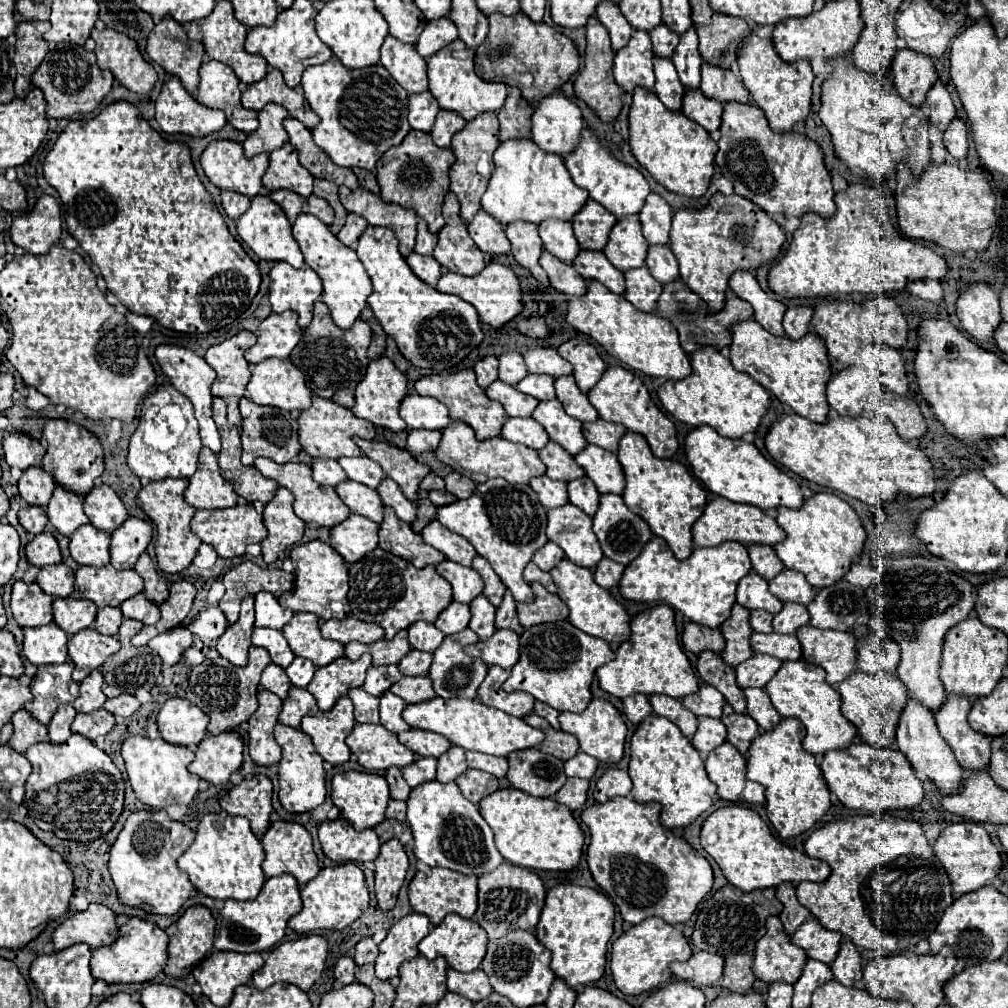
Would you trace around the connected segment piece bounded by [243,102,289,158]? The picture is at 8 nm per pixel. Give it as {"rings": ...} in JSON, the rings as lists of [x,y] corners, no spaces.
{"rings":[[[273,102],[267,104],[259,112],[259,128],[251,132],[243,142],[245,154],[251,158],[255,154],[261,154],[261,152],[271,154],[273,150],[281,148],[281,144],[287,142],[287,132],[283,128],[283,118],[287,116],[289,114],[281,104],[273,104]]]}

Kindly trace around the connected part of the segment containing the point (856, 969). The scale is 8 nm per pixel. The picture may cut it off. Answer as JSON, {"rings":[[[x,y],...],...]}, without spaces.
{"rings":[[[843,942],[841,950],[831,964],[833,978],[839,980],[845,986],[859,986],[863,980],[863,968],[861,968],[861,954],[855,944]]]}

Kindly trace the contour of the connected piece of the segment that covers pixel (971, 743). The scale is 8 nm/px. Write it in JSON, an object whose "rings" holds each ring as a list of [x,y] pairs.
{"rings":[[[949,694],[945,704],[933,712],[941,736],[953,748],[955,758],[967,770],[985,770],[989,764],[989,748],[991,738],[975,732],[969,722],[967,714],[971,708],[971,700],[967,696]]]}

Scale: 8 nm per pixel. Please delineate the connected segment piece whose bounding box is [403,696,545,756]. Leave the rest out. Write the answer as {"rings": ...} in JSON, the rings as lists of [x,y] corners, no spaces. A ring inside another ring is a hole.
{"rings":[[[433,698],[429,702],[419,702],[419,704],[409,704],[403,710],[405,722],[409,722],[413,728],[437,732],[445,736],[449,742],[465,748],[465,750],[477,750],[493,756],[507,756],[515,750],[525,750],[539,746],[545,734],[539,728],[533,728],[525,724],[523,718],[505,714],[503,710],[485,706],[479,698],[473,700],[463,700],[463,698]]]}

